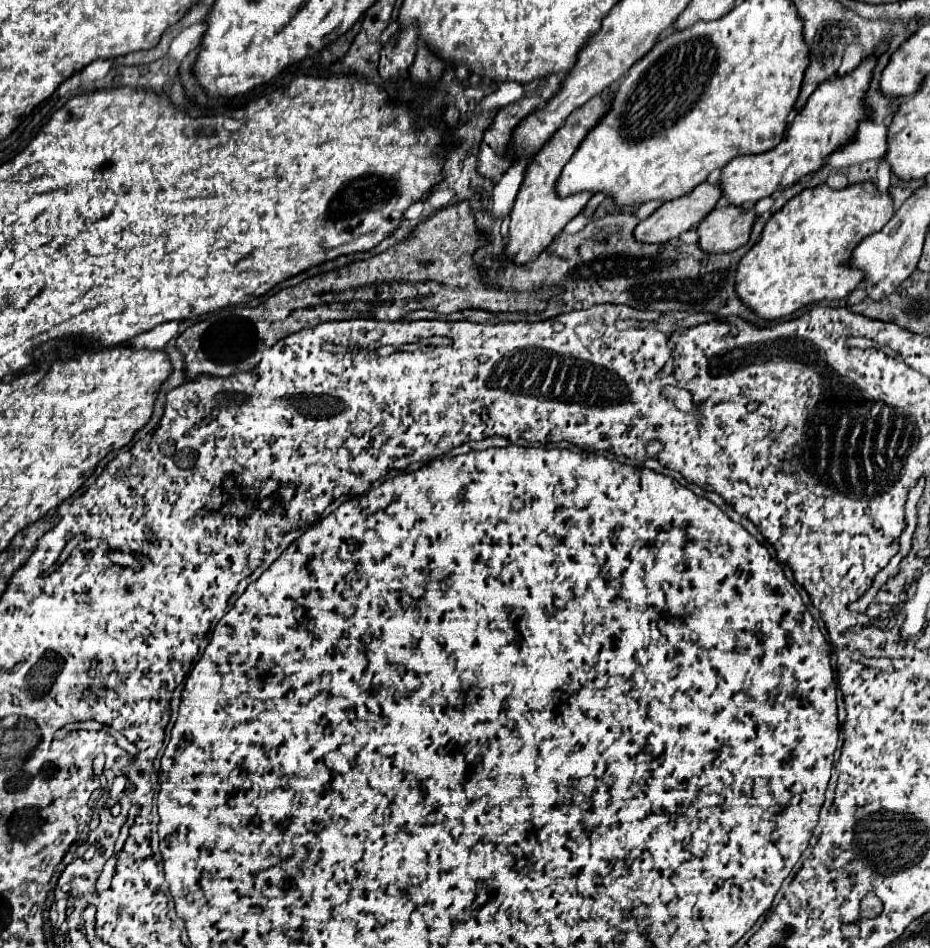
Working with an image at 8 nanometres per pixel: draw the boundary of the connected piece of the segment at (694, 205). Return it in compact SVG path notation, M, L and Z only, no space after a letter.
M700 183L698 187L694 187L688 195L668 201L664 205L660 205L646 221L640 221L638 227L634 229L634 239L640 243L666 243L674 237L678 237L680 233L694 229L716 205L716 201L720 199L720 187L712 185L712 183Z

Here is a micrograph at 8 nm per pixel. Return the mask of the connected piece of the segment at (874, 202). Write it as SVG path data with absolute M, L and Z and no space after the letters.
M826 183L814 189L804 189L768 219L762 239L740 259L736 267L738 299L766 321L788 317L798 309L824 299L844 299L862 281L862 273L848 265L850 253L864 237L880 231L892 215L894 207L890 195L878 193L874 183L856 183L840 191L830 189Z

